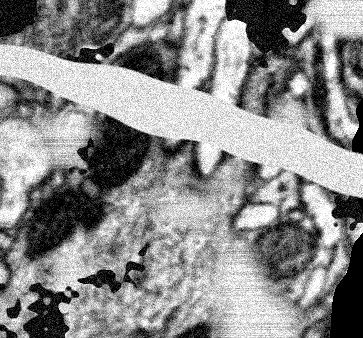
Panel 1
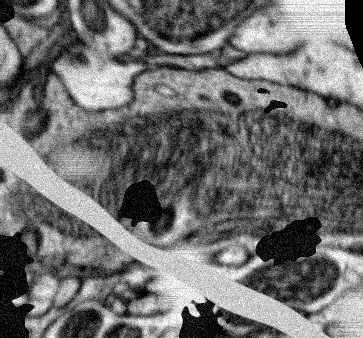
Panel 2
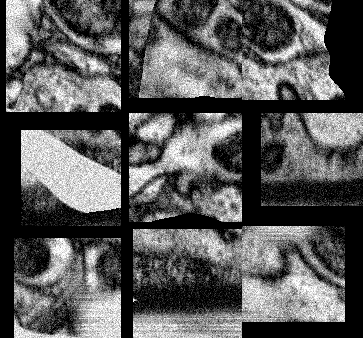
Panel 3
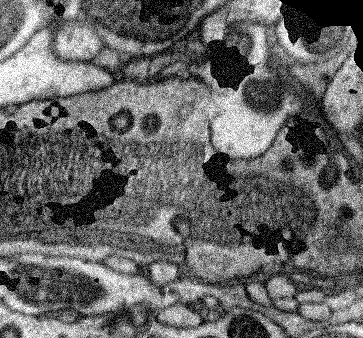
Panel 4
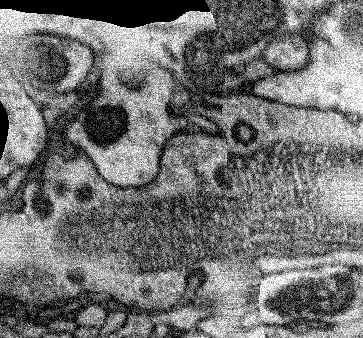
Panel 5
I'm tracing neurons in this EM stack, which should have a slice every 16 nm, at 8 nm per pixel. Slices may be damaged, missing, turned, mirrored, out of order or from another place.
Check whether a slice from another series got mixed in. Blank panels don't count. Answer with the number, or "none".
1

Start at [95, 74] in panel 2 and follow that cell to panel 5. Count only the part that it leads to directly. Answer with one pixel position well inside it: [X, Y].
[124, 131]

